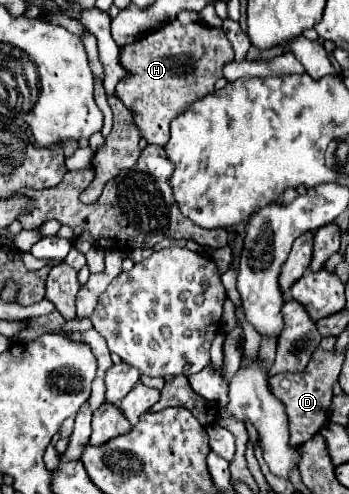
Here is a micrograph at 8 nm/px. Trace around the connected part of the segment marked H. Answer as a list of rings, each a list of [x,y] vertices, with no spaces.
[[[178,20],[168,22],[154,34],[120,48],[120,64],[130,68],[130,80],[116,88],[116,96],[132,112],[140,136],[148,144],[164,146],[170,138],[170,122],[186,112],[196,100],[214,92],[214,82],[222,78],[222,64],[234,58],[232,44],[218,28],[202,24],[182,26]]]

